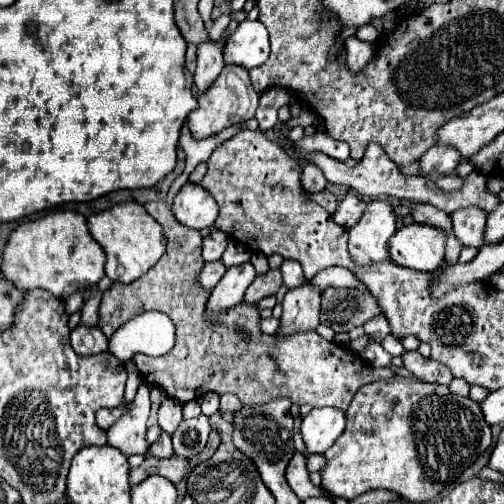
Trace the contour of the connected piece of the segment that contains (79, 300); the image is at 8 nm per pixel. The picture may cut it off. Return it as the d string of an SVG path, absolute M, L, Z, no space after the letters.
M77 291L77 293L69 295L69 297L65 299L65 307L67 307L67 313L71 315L71 313L79 311L79 309L83 307L83 301L85 301L85 293L83 293L83 291Z

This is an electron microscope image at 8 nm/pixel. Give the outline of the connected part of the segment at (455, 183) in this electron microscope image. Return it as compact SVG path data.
M443 175L437 179L437 187L443 191L457 191L463 187L463 177L459 175Z

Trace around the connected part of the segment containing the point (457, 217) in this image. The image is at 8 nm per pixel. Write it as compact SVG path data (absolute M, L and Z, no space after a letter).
M479 205L463 207L459 211L453 211L451 219L453 219L453 231L465 247L483 245L483 229L485 229L485 219L487 219L485 209L481 209Z

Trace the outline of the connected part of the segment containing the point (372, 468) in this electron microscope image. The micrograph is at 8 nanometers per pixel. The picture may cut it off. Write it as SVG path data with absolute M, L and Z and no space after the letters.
M395 377L363 385L345 415L345 431L339 435L335 445L323 453L327 463L321 471L321 487L347 501L371 489L389 489L413 503L431 501L445 489L445 485L453 483L467 467L471 467L473 459L477 461L477 457L491 445L491 429L483 419L479 403L469 397L453 395L447 385L425 383L419 379Z

